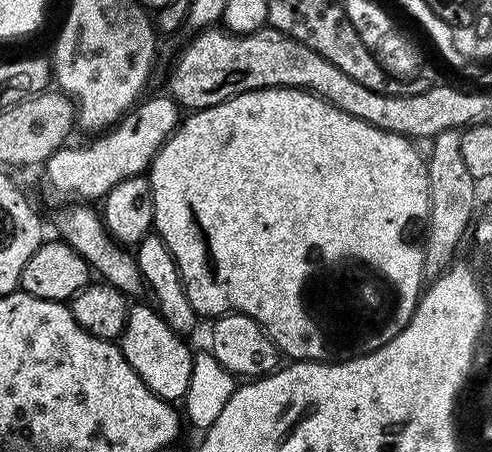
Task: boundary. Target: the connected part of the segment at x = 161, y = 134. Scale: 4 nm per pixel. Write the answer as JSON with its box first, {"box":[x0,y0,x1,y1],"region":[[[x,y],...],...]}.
{"box":[42,96,182,203],"region":[[[145,96],[107,132],[97,136],[100,137],[97,141],[92,141],[89,145],[80,145],[77,149],[63,147],[57,150],[42,166],[49,187],[60,197],[76,197],[72,199],[80,203],[96,203],[114,186],[122,183],[122,179],[147,174],[158,151],[172,137],[182,120],[180,106],[171,96],[163,96]]]}

